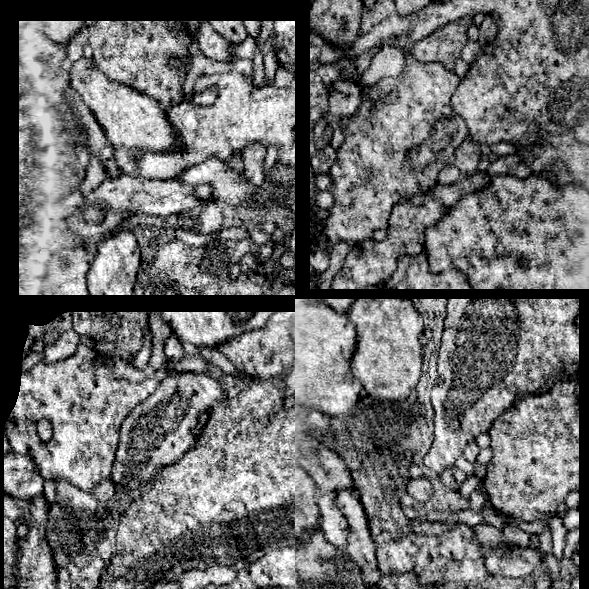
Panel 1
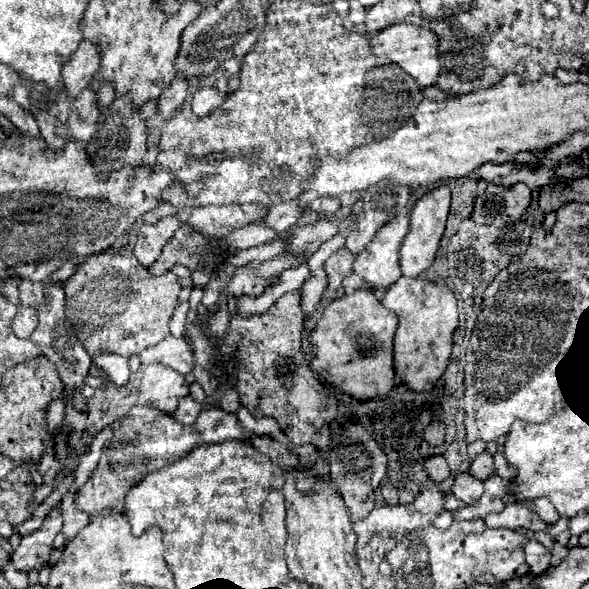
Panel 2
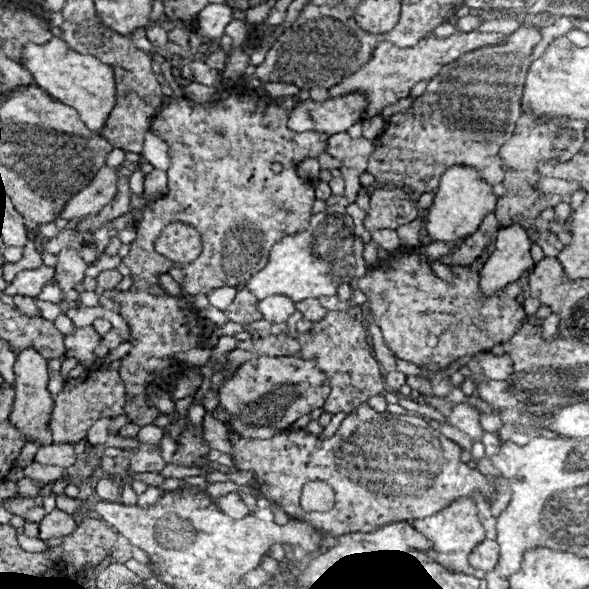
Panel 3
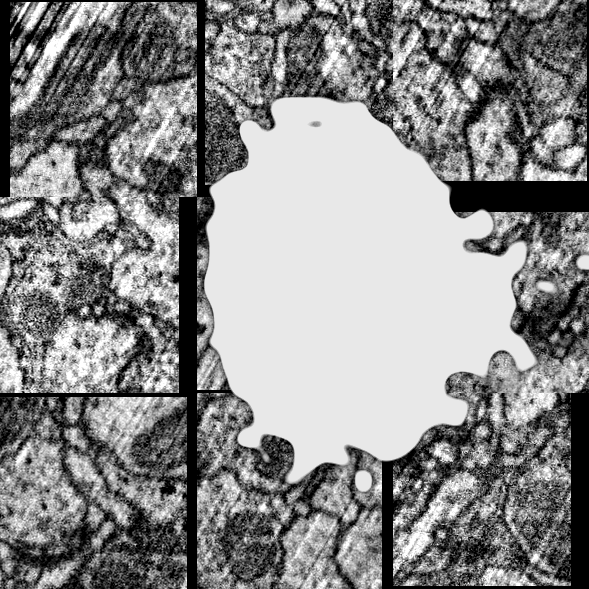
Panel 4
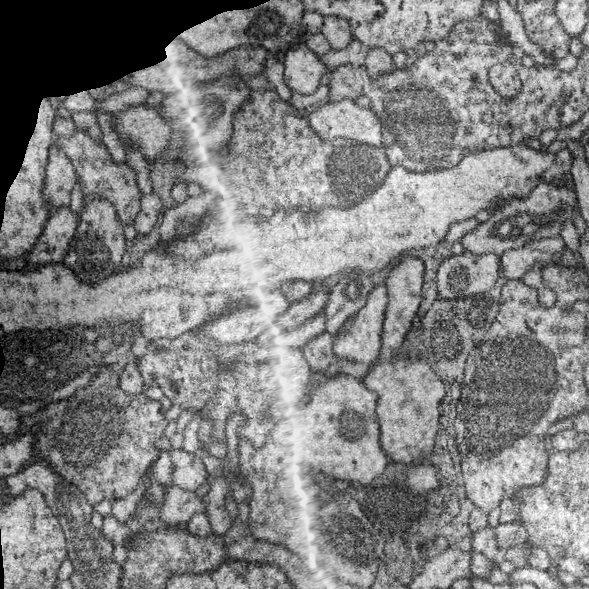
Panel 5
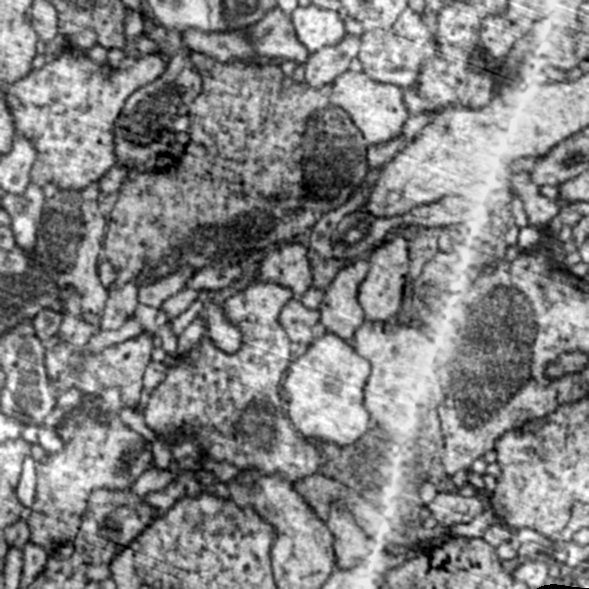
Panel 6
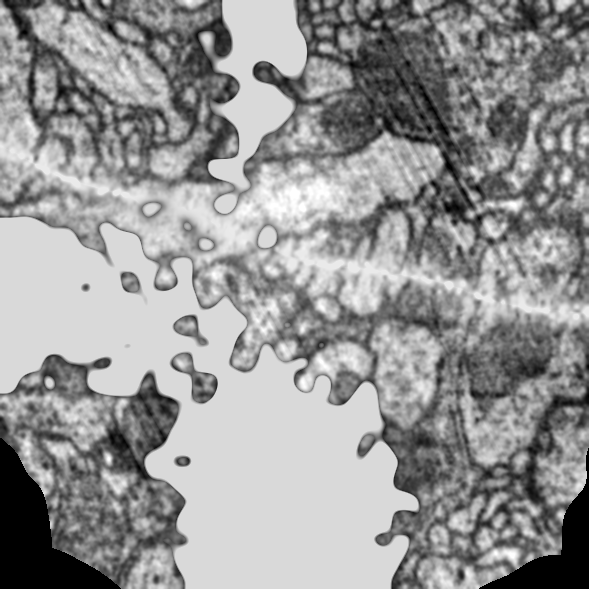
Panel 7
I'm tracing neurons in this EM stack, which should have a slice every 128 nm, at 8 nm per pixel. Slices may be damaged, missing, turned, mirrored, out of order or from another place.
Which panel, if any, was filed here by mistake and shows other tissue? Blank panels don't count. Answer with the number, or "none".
3

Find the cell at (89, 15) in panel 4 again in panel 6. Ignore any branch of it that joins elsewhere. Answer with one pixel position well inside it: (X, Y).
(111, 457)

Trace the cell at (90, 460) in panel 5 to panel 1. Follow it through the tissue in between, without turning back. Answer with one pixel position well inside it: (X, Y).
(444, 45)

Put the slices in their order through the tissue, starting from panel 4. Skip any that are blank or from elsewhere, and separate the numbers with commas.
4, 1, 6, 2, 5, 7

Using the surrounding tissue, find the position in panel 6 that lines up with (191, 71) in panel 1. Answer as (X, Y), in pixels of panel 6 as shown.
(460, 83)

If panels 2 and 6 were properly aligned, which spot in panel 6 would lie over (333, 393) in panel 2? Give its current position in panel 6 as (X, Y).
(312, 444)

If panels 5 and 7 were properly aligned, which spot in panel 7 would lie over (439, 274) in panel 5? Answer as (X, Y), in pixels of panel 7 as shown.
(422, 234)

